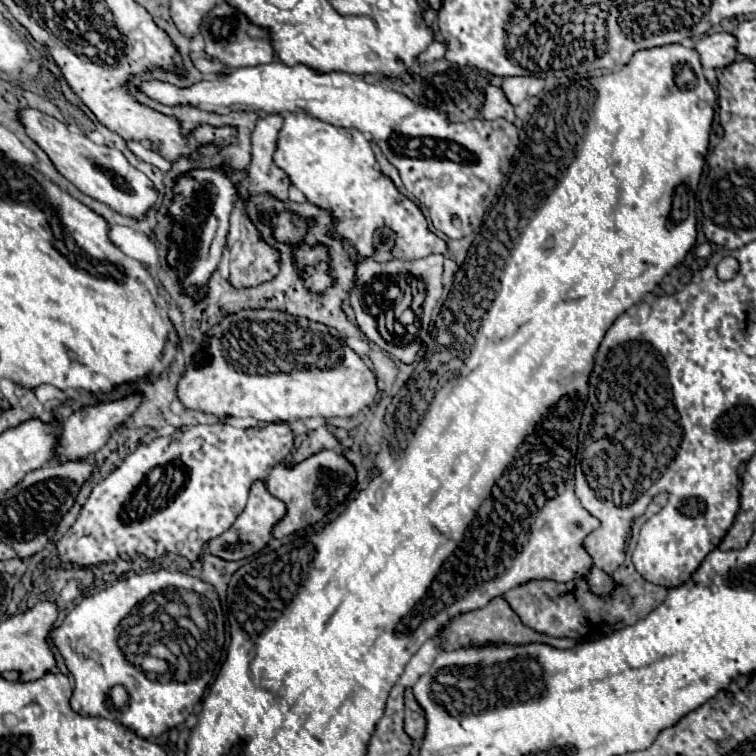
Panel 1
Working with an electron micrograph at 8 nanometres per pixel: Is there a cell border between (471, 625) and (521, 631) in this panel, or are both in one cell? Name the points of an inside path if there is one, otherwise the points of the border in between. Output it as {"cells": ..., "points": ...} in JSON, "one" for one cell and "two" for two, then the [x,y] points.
{"cells":"one","points":[[496,629]]}

